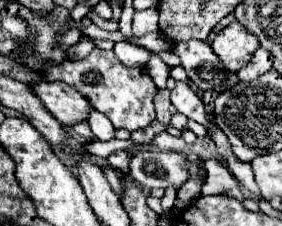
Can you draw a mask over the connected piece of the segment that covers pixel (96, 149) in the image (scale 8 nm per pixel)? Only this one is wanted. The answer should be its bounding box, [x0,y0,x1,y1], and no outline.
[82,139,138,159]

